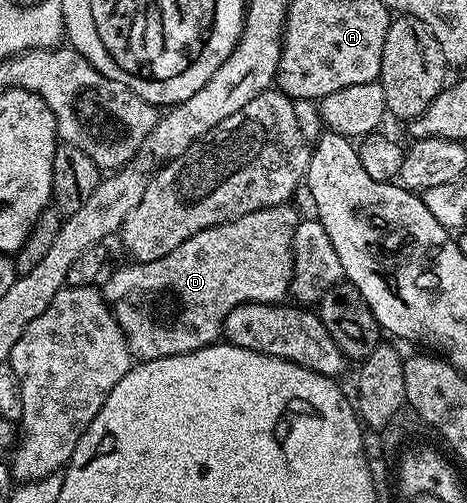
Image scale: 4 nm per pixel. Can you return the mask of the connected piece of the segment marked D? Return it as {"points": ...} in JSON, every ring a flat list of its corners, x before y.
{"points":[[293,204,263,208,259,212,239,216,234,222,224,222,215,228,207,228,203,232,191,236,191,240,179,244,179,248,175,248,175,252,167,252,167,256,163,256,159,260,128,264,129,266,123,267,122,270,114,269,103,283,103,293,106,302,113,307,113,315,116,316,118,324,123,328,125,339,134,359,146,362,147,360,159,360,163,356,179,356,180,354,190,354,199,348,207,348,214,345,222,337,227,314,239,304,247,304,248,302,284,303,290,297,289,282,293,279,293,237,298,221,299,215,297,215,297,210]]}

